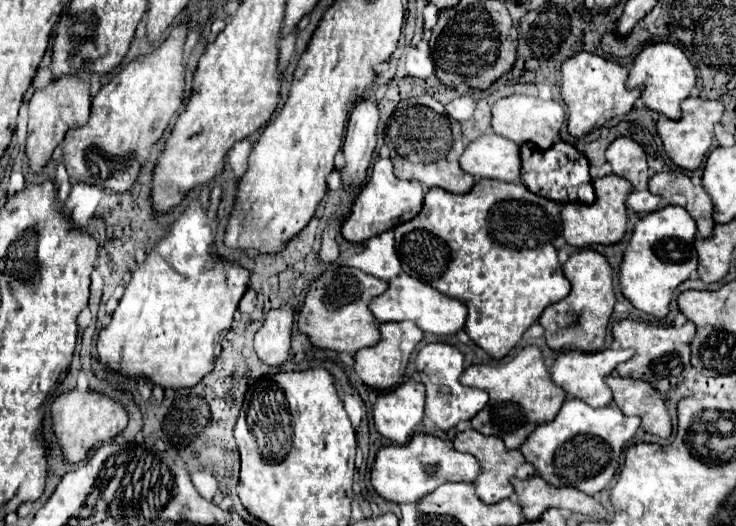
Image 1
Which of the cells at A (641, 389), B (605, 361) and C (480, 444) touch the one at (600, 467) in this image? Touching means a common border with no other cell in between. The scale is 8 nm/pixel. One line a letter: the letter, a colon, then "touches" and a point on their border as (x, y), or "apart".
A: touches (628, 415)
B: touches (587, 403)
C: touches (528, 461)

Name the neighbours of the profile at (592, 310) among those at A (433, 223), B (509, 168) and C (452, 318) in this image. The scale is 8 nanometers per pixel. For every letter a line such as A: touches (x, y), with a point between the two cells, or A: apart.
A: touches (560, 299)
B: apart
C: apart

